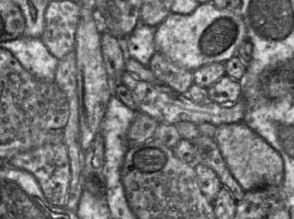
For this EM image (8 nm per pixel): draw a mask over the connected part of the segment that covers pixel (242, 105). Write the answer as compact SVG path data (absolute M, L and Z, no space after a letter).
M127 71L123 73L121 82L133 93L138 110L149 115L159 123L175 125L178 122L185 121L195 125L210 123L217 127L221 124L242 122L246 111L246 103L242 98L236 102L225 104L219 104L213 101L207 103L196 103L187 95L180 95L166 85L145 82L137 79Z

